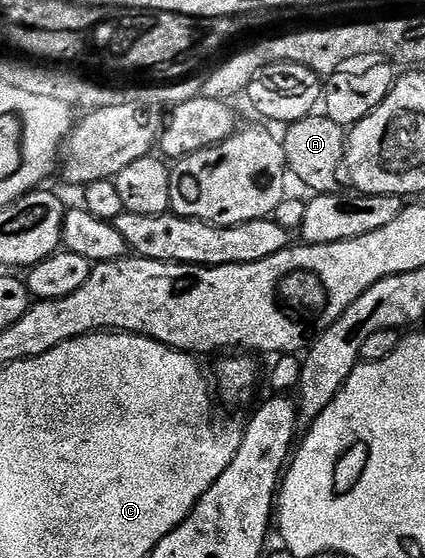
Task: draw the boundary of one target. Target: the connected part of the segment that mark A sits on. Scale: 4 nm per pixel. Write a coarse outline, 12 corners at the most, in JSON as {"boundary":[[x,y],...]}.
{"boundary":[[326,114],[286,125],[287,166],[315,194],[340,191],[348,133]]}

